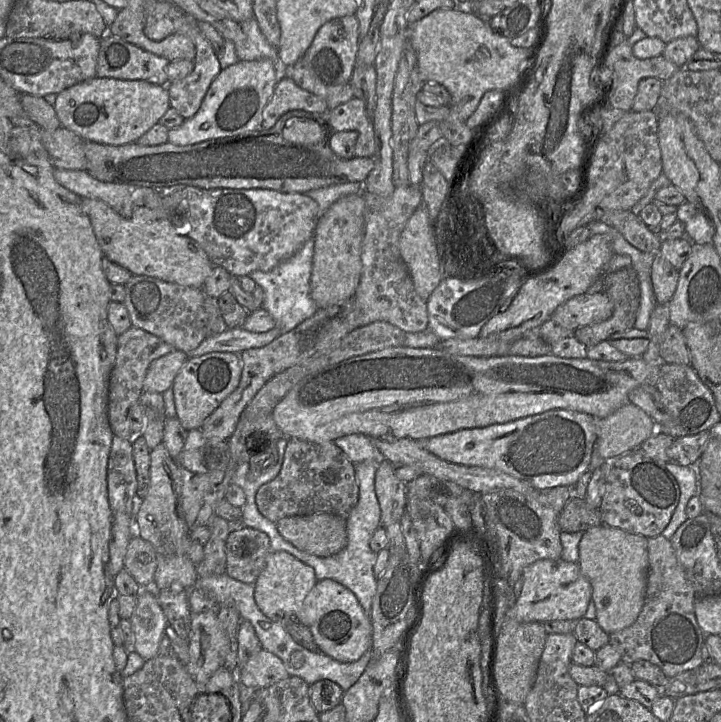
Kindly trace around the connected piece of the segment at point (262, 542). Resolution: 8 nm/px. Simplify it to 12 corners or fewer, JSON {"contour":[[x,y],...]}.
{"contour":[[233,526],[225,573],[254,584],[272,551],[262,531]]}

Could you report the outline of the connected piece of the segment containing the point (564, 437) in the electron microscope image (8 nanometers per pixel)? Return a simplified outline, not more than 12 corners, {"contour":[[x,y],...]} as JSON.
{"contour":[[553,409],[418,442],[544,490],[574,486],[597,439]]}

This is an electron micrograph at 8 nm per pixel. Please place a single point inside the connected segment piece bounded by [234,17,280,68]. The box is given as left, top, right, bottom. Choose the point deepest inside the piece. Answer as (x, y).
(253, 46)

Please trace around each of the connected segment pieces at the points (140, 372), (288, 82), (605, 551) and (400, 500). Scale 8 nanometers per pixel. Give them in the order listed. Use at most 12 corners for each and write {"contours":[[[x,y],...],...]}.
{"contours":[[[134,326],[118,336],[108,391],[115,436],[133,439],[129,410],[151,362],[175,350]],[[282,76],[262,111],[261,129],[291,110],[326,115],[326,102]],[[584,532],[582,574],[611,634],[642,610],[648,538]],[[384,460],[378,466],[375,492],[380,526],[401,520],[406,483]]]}

